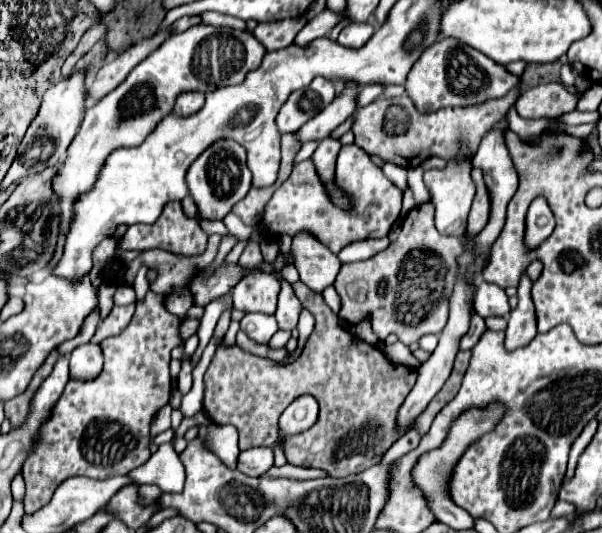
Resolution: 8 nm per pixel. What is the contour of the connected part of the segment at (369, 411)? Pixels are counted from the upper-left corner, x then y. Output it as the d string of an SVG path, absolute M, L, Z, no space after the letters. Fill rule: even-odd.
M294 283L296 297L302 301L302 305L314 315L316 327L314 337L308 339L302 355L296 363L288 367L278 367L270 359L256 357L248 351L242 351L238 345L226 347L224 343L218 345L210 367L204 375L204 411L212 417L214 423L230 423L240 433L240 451L252 449L252 447L274 447L280 443L280 427L278 419L284 413L284 409L298 399L300 395L312 395L320 405L318 421L304 433L290 435L282 439L282 451L290 465L298 467L314 467L324 469L332 477L348 477L354 473L360 473L372 465L378 465L382 461L382 455L400 439L396 433L396 415L400 405L404 403L406 395L412 391L416 383L416 369L408 369L404 365L394 365L386 359L386 355L376 347L370 345L346 329L338 327L338 319L332 313L332 309L324 303L322 295L304 287L304 283Z

